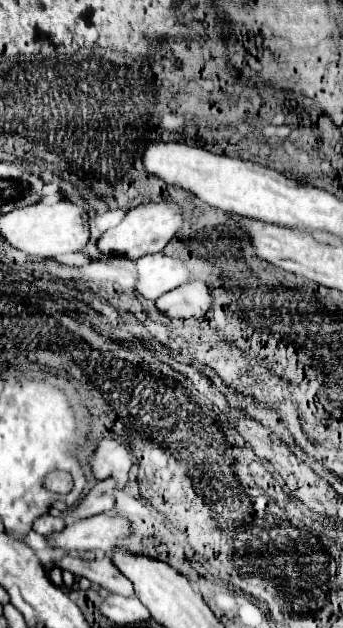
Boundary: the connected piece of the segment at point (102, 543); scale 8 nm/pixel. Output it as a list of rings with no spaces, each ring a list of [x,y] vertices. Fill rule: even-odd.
[[[95,515],[81,521],[71,521],[65,529],[49,533],[47,545],[65,553],[77,551],[111,551],[119,537],[129,535],[129,523],[113,515]]]

